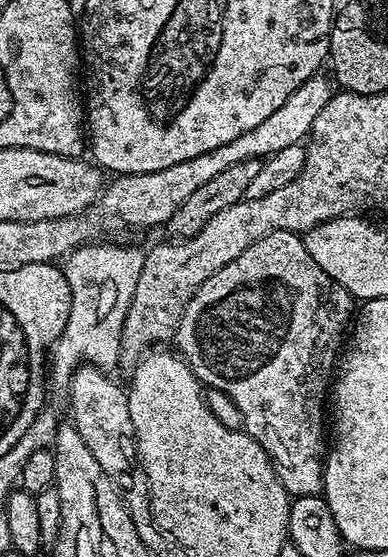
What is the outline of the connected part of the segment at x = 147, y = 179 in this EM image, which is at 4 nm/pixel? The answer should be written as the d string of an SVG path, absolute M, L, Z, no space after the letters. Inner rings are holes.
M318 75L307 79L277 108L272 115L267 115L259 127L251 127L251 131L243 131L239 139L231 139L231 143L223 143L223 147L215 147L215 151L207 151L207 155L197 155L195 159L187 159L184 163L175 163L175 167L163 167L163 171L147 171L146 173L122 173L112 178L113 182L102 188L95 209L113 221L122 221L125 225L138 225L141 229L149 229L152 225L164 226L207 183L214 175L227 171L227 167L235 167L235 163L256 161L275 155L275 151L283 151L292 145L302 144L313 129L316 117L323 107L332 99L335 85L328 76Z

